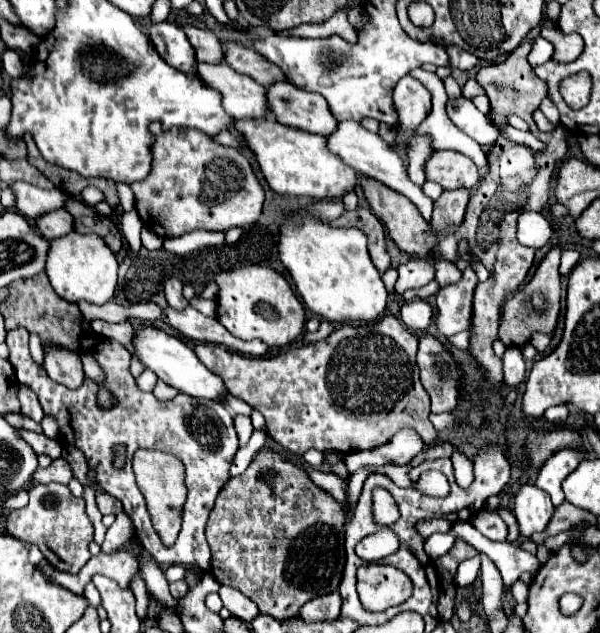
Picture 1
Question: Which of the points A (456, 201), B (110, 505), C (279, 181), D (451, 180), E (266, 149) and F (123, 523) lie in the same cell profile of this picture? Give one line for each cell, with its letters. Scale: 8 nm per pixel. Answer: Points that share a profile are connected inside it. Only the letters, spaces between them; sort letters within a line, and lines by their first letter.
A
B
C E
D
F

